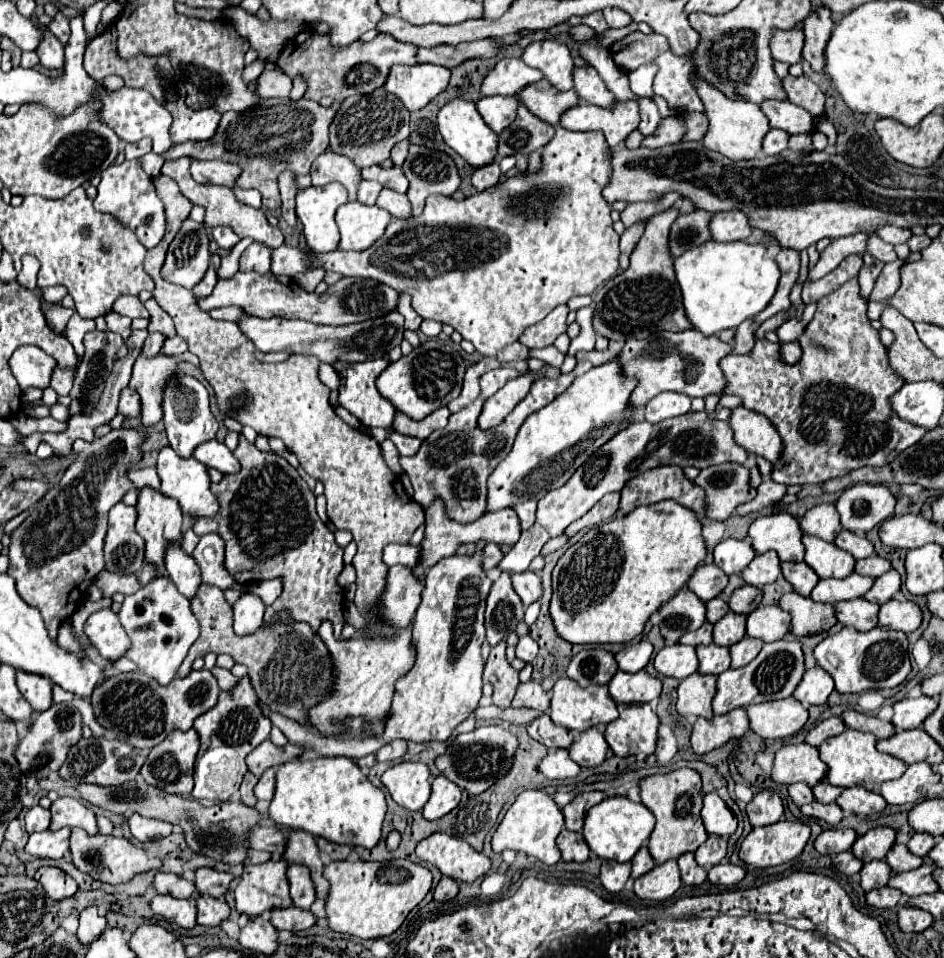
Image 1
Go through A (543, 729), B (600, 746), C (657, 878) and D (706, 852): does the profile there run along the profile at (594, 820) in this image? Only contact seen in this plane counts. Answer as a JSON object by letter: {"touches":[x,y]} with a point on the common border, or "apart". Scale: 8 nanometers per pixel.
{"A":"apart","B":"apart","C":"apart","D":"apart"}

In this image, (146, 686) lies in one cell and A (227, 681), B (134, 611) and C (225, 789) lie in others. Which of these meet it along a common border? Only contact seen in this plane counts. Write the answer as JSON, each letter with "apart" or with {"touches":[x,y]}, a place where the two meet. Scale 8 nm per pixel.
{"A":{"touches":[216,680]},"B":{"touches":[155,679]},"C":{"touches":[207,710]}}

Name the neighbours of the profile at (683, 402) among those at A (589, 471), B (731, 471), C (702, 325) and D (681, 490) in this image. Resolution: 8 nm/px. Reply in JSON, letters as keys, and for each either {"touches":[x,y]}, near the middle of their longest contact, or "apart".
{"A":{"touches":[665,419]},"B":"apart","C":"apart","D":"apart"}

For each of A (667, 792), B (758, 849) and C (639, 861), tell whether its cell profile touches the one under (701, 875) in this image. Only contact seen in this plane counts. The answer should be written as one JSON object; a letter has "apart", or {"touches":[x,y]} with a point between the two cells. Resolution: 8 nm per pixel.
{"A":{"touches":[685,852]},"B":"apart","C":"apart"}

